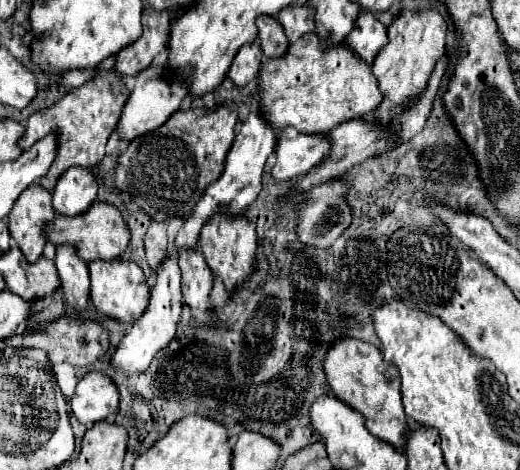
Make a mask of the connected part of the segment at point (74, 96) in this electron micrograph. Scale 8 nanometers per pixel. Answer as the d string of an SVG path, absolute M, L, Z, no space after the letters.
M111 69L111 71L97 71L97 75L87 81L85 85L71 89L63 99L59 99L53 107L41 113L33 113L27 119L25 133L19 139L19 147L25 151L39 139L43 139L49 133L57 135L57 155L51 163L49 173L39 181L39 185L47 191L53 191L57 179L61 173L65 173L69 167L95 167L103 157L105 157L105 143L111 135L111 131L117 127L117 121L121 117L121 109L127 101L123 87L121 87L121 77Z

